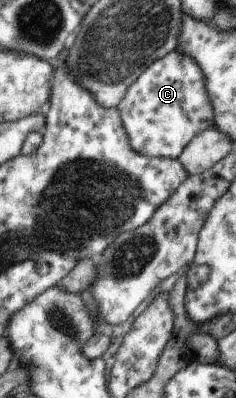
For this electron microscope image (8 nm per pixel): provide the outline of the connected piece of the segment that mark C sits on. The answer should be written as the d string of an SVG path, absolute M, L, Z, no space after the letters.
M176 49L142 71L117 108L131 147L150 158L178 159L195 135L214 125L213 106L200 65Z

